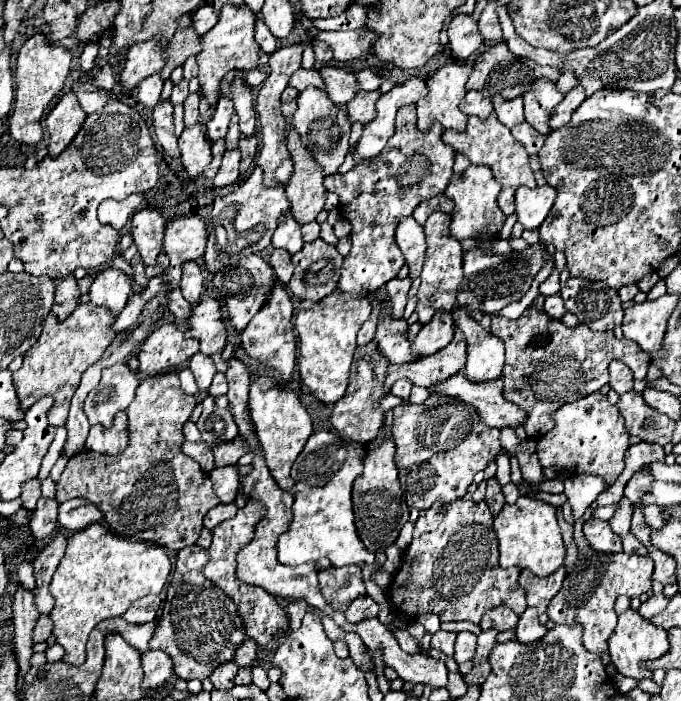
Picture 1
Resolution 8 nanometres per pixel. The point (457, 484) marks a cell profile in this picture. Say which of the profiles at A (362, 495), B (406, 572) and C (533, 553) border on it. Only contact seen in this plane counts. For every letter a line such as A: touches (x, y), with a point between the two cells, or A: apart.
A: touches (397, 472)
B: touches (441, 502)
C: apart

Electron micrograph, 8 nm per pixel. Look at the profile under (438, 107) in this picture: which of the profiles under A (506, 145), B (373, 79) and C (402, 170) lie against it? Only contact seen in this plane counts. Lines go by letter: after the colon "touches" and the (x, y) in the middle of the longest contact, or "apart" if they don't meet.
A: touches (457, 129)
B: apart
C: touches (428, 128)

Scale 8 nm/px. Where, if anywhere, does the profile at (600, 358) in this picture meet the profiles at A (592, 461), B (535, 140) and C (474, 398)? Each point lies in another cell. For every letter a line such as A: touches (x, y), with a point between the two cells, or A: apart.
A: touches (560, 407)
B: apart
C: touches (512, 402)

